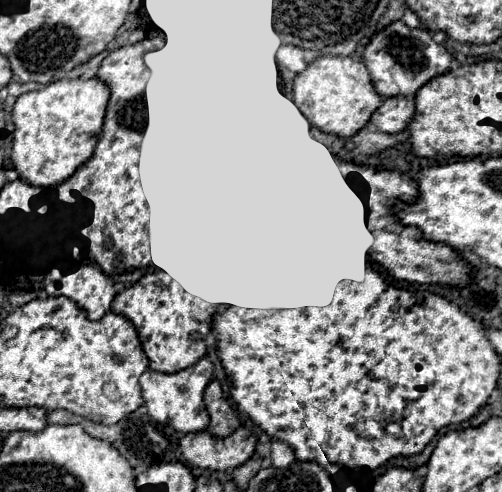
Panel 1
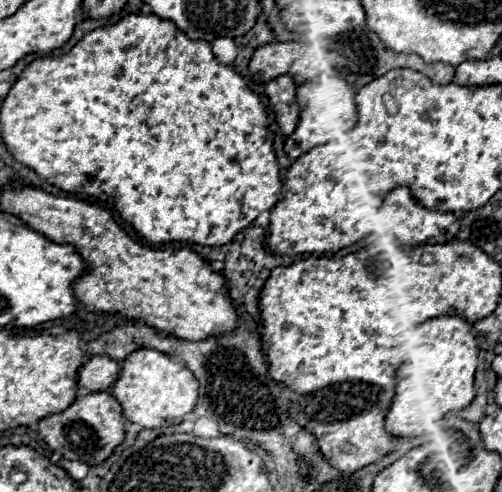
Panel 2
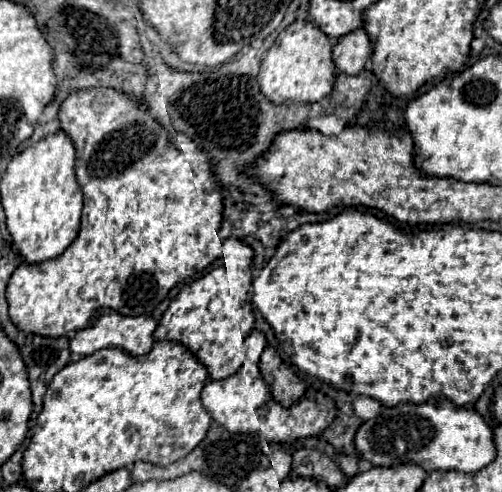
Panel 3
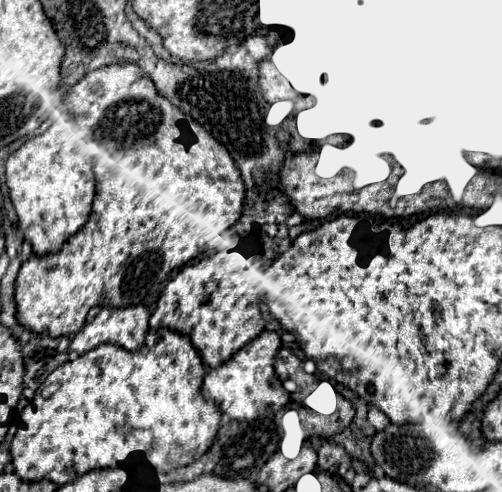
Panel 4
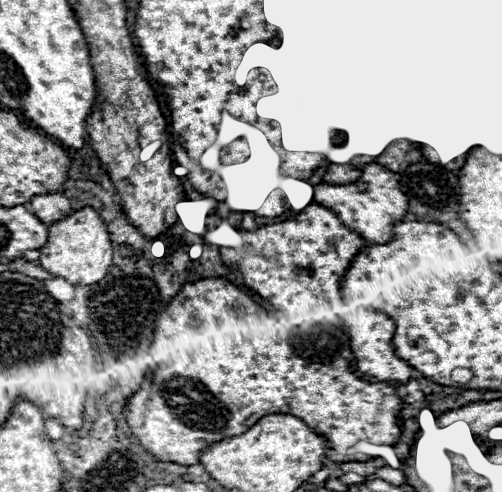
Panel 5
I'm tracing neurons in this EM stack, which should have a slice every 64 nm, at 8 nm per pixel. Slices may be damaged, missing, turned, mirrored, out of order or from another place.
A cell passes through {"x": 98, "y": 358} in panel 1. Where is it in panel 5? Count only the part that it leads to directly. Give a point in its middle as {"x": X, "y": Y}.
{"x": 465, "y": 324}

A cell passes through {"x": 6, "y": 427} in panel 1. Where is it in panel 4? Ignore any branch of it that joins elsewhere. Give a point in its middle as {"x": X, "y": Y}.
{"x": 90, "y": 491}

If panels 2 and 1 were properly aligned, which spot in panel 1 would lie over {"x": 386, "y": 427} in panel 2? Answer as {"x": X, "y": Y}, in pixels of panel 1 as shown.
{"x": 115, "y": 81}

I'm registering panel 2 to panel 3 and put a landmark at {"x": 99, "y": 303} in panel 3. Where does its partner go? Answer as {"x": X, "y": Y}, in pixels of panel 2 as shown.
{"x": 410, "y": 260}

